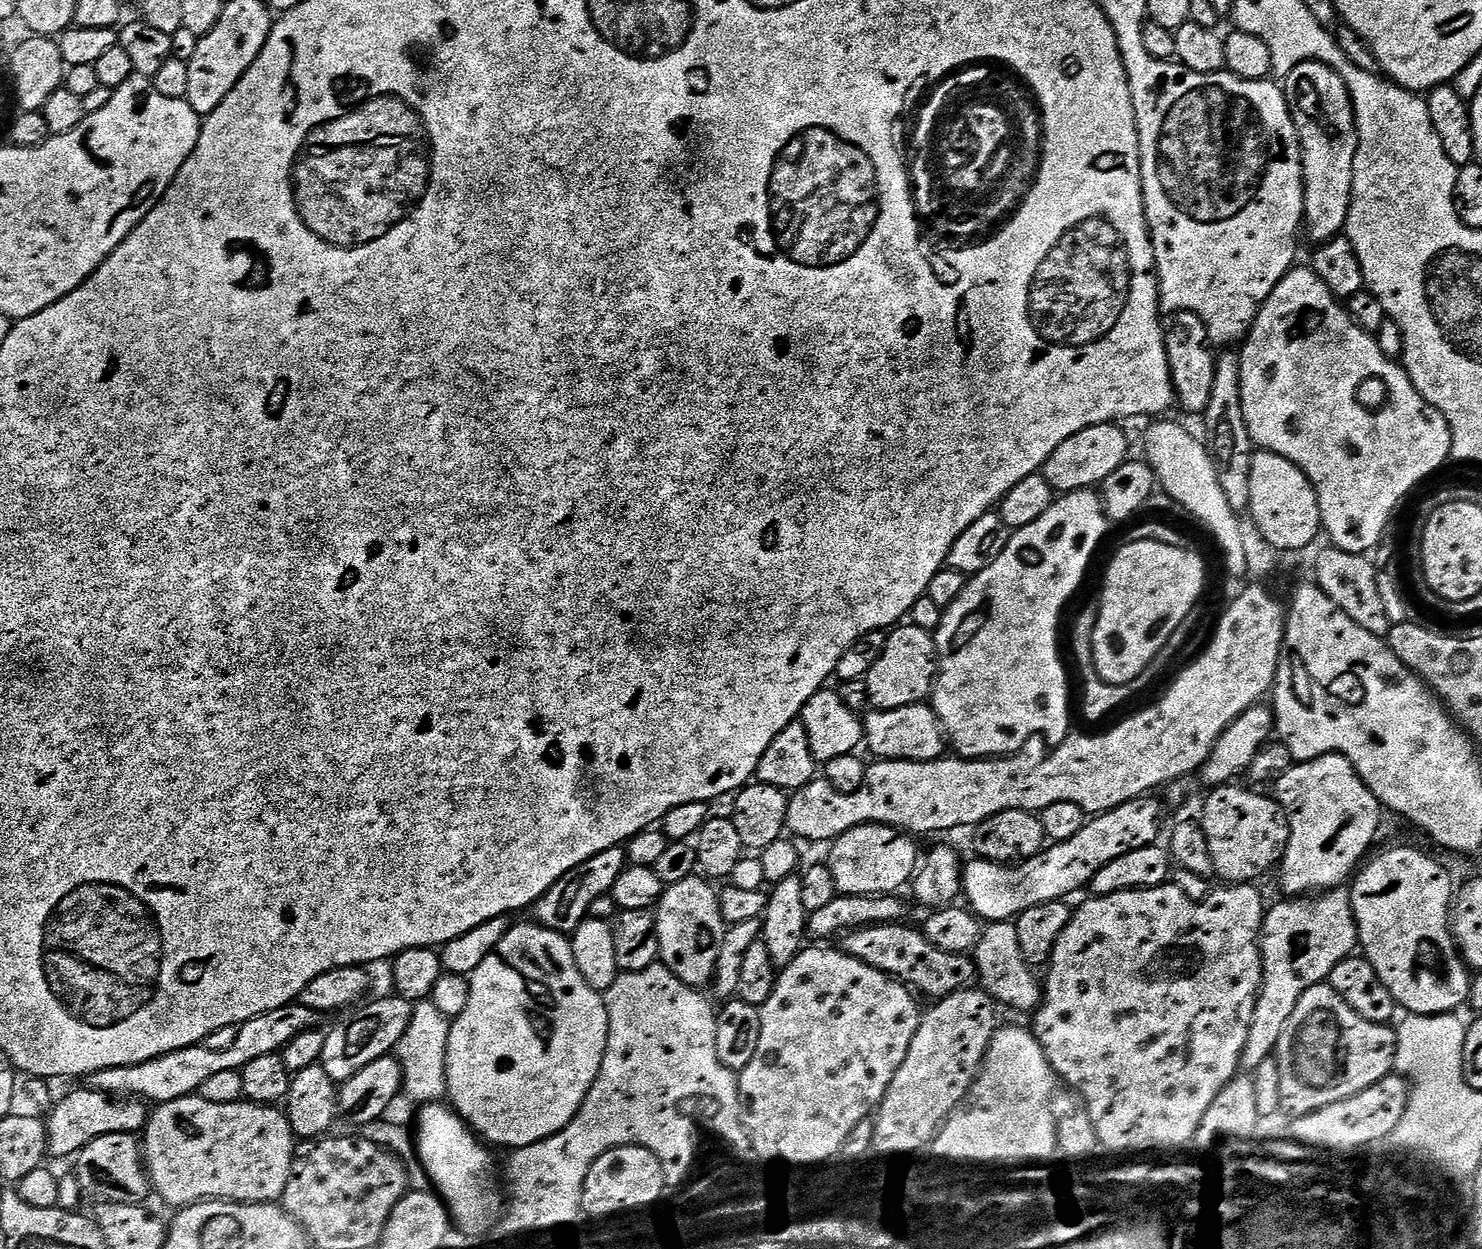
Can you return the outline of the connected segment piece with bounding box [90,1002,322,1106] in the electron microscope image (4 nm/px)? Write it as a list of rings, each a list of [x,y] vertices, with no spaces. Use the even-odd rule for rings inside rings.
[[[293,1002],[282,1006],[278,1010],[270,1010],[266,1014],[250,1018],[244,1024],[239,1025],[235,1029],[234,1035],[236,1037],[233,1038],[232,1044],[226,1045],[225,1048],[204,1048],[208,1046],[179,1048],[173,1052],[167,1052],[165,1056],[147,1060],[141,1064],[118,1066],[117,1068],[107,1068],[101,1072],[93,1072],[90,1077],[90,1084],[96,1091],[106,1092],[110,1096],[130,1096],[138,1100],[151,1102],[156,1106],[169,1104],[171,1100],[197,1093],[202,1082],[206,1082],[213,1074],[222,1074],[222,1070],[239,1072],[241,1068],[246,1067],[250,1062],[254,1062],[254,1058],[277,1055],[280,1049],[285,1048],[294,1038],[298,1038],[298,1034],[319,1029],[321,1027],[320,1020],[322,1020],[321,1013],[310,1010],[299,1002]]]

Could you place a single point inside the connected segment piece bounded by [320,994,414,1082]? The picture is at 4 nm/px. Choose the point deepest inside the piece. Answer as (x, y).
(349, 1046)

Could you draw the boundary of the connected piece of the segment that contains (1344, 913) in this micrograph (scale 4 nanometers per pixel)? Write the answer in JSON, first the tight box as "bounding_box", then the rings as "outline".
{"bounding_box":[1240,886,1358,1072],"outline":[[[1341,886],[1331,889],[1323,894],[1313,895],[1311,898],[1284,898],[1281,904],[1276,904],[1267,909],[1264,913],[1264,924],[1260,928],[1260,990],[1256,993],[1256,1003],[1252,1005],[1250,1013],[1250,1023],[1248,1024],[1248,1037],[1244,1043],[1243,1054],[1240,1056],[1240,1068],[1243,1071],[1252,1072],[1255,1068],[1260,1068],[1264,1064],[1264,1059],[1271,1057],[1275,1053],[1278,1046],[1278,1038],[1282,1038],[1282,1030],[1286,1030],[1286,1022],[1290,1022],[1290,1014],[1294,1014],[1294,1006],[1298,1002],[1298,998],[1306,990],[1310,990],[1315,984],[1322,984],[1327,981],[1329,974],[1334,970],[1334,966],[1338,966],[1338,962],[1342,962],[1350,955],[1353,955],[1358,948],[1358,933],[1356,930],[1356,915],[1352,909],[1352,898],[1347,887]]]}

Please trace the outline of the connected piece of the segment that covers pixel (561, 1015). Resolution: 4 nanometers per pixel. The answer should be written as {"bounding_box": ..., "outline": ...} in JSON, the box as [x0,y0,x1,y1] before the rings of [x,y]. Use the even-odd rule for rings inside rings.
{"bounding_box":[447,921,608,1149],"outline":[[[530,921],[524,924],[514,924],[494,951],[475,968],[468,981],[469,992],[462,1014],[449,1025],[447,1038],[447,1082],[448,1096],[459,1114],[488,1141],[500,1146],[510,1146],[511,1149],[524,1148],[539,1141],[547,1140],[555,1133],[561,1132],[576,1116],[590,1086],[596,1081],[600,1072],[600,1059],[604,1056],[604,1041],[608,1031],[608,1010],[606,1000],[601,993],[596,992],[582,978],[572,957],[572,946],[567,935],[550,931],[539,924]]]}

